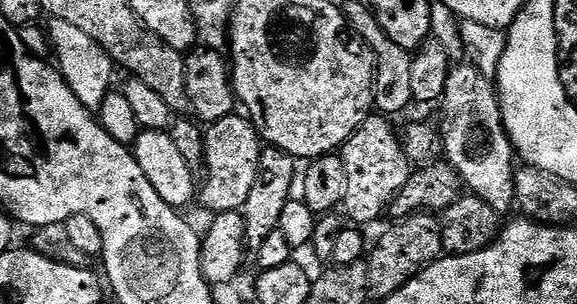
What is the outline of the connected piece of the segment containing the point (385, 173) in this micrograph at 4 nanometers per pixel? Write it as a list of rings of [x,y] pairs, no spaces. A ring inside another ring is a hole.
[[[371,113],[340,149],[344,173],[348,177],[342,207],[345,218],[351,224],[374,223],[382,214],[385,216],[400,189],[404,189],[404,185],[410,180],[412,164],[402,147],[399,132],[394,132],[394,127],[390,123],[393,122],[387,116]]]

